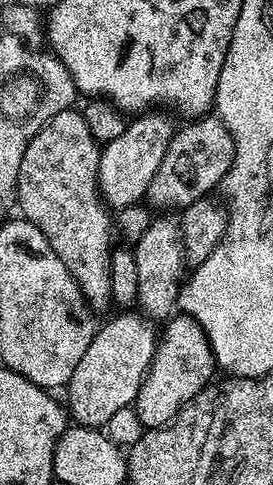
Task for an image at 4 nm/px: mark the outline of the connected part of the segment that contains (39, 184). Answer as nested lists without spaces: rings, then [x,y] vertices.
[[[69,108],[60,114],[56,114],[56,118],[52,118],[46,125],[34,135],[32,142],[28,142],[28,150],[24,150],[24,158],[20,158],[20,174],[18,175],[18,190],[16,193],[16,205],[23,217],[31,220],[37,228],[44,234],[44,238],[48,238],[48,242],[52,246],[52,250],[56,250],[56,254],[60,258],[60,262],[64,262],[64,266],[68,266],[68,270],[72,274],[72,278],[80,286],[82,297],[90,305],[95,313],[101,314],[106,307],[111,307],[112,301],[110,295],[112,294],[112,278],[110,277],[110,249],[112,241],[110,241],[110,224],[112,228],[112,216],[108,211],[107,205],[104,203],[98,190],[98,157],[100,155],[100,144],[94,140],[92,131],[88,128],[83,113]]]

